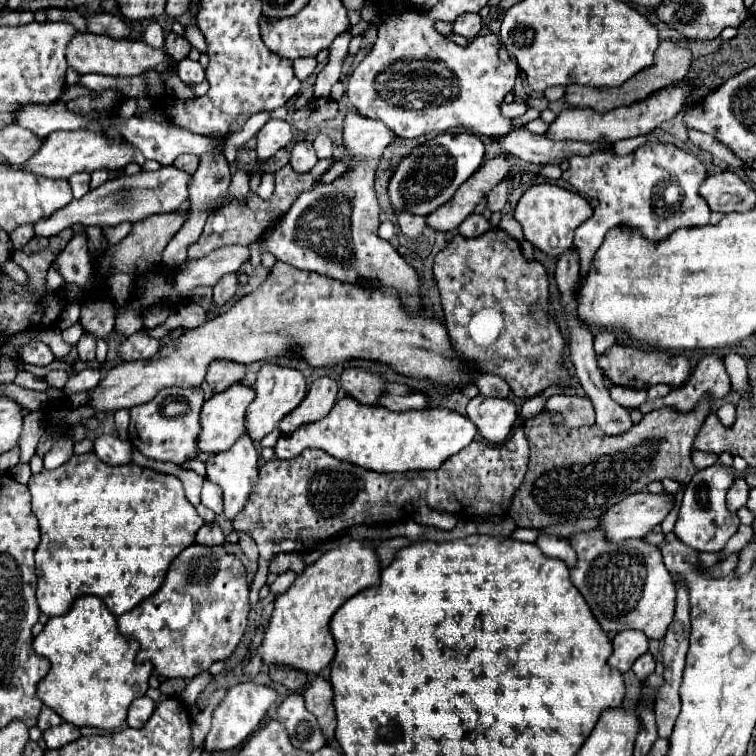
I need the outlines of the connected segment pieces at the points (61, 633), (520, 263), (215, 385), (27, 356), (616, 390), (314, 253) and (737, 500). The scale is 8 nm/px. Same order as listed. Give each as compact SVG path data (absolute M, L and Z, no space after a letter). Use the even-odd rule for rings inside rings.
M92 595L78 597L68 613L52 617L40 635L34 637L34 653L50 661L50 671L38 683L38 699L54 709L66 723L76 727L96 727L96 729L116 729L126 721L126 711L136 697L142 697L148 689L148 677L152 673L150 661L138 663L134 661L138 653L138 645L134 641L124 639L118 633L116 619L106 609L106 605Z
M490 229L480 237L462 237L456 235L446 249L442 249L436 255L434 261L434 277L442 295L442 307L444 307L444 317L446 317L446 327L450 333L450 343L454 347L454 351L466 361L472 363L474 367L482 369L482 373L492 373L502 377L510 389L514 391L516 397L528 399L528 397L536 397L542 391L546 391L550 385L572 385L572 373L570 369L566 369L564 365L564 339L560 335L558 325L552 321L542 321L542 315L548 313L548 273L544 269L544 265L540 261L534 259L526 259L524 253L520 251L520 245L516 239L512 239L506 231L502 229ZM480 309L496 309L498 313L502 313L504 317L504 327L498 335L498 339L488 345L476 345L474 339L470 337L468 331L468 323L472 319L474 313L478 313Z
M212 361L208 365L208 373L206 373L206 383L210 385L212 391L224 391L228 389L228 385L242 381L244 377L244 365L242 363L234 363L234 361Z
M30 341L20 349L20 359L32 365L48 365L54 361L54 355L50 347L44 345L42 341Z
M614 385L610 390L610 396L618 405L630 409L640 407L646 401L646 391L634 391L634 389L622 389L622 386Z
M348 111L342 127L342 145L350 159L350 169L332 183L316 183L306 193L300 193L290 211L274 227L270 239L260 241L260 249L268 249L278 261L296 269L314 271L340 283L364 289L392 287L400 295L402 309L414 315L424 311L420 275L388 241L378 237L380 207L374 193L374 175L384 149L394 139L392 129L382 125L380 119ZM336 217L342 217L340 235L332 227L332 219Z
M738 477L738 479L734 481L734 485L730 487L728 495L726 495L726 507L728 507L730 513L736 513L740 507L746 505L746 501L748 501L748 491L750 491L750 489L748 489L746 481L744 481L742 477Z

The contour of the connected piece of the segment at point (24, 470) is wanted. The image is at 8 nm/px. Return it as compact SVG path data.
M20 462L11 470L11 475L19 483L26 485L32 476L32 472L28 463Z

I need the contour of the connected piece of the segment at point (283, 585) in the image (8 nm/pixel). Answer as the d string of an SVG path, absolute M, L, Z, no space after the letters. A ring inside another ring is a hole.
M287 570L282 574L279 574L275 582L270 585L270 590L274 597L284 593L284 591L286 591L286 589L288 589L288 587L290 587L290 585L295 581L296 577L296 573L292 570Z

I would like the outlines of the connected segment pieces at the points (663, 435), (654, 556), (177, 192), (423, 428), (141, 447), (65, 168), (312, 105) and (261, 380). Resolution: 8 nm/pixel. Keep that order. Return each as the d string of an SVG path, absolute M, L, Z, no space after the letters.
M702 397L688 413L670 407L650 411L640 423L618 437L604 435L598 425L562 433L562 429L550 427L550 417L546 417L544 411L538 413L524 423L526 439L530 443L530 463L524 481L514 495L510 517L518 527L546 529L554 523L598 517L628 495L646 491L650 481L670 477L678 483L688 483L696 473L696 467L690 461L692 443L704 419L712 413L712 403L712 397Z
M584 531L570 537L578 553L578 565L570 569L570 579L590 605L602 631L618 633L624 629L644 631L648 639L662 639L674 617L674 583L662 563L656 545L630 539L620 545L604 541L602 531Z
M160 167L158 171L144 171L140 169L136 175L120 175L116 179L108 179L104 185L88 191L82 199L74 199L66 207L54 211L50 217L44 217L36 221L34 235L38 237L52 237L58 235L66 227L74 225L94 225L94 227L114 227L124 221L136 223L142 219L148 219L152 215L162 213L174 213L180 209L188 199L192 175L176 169L176 167Z
M354 397L336 401L332 411L314 423L298 427L290 435L280 435L276 441L276 457L292 459L304 449L322 449L332 457L366 467L380 473L406 473L420 469L438 469L448 457L466 449L478 435L472 421L448 409L422 409L422 411L390 411L380 405L360 405Z
M162 389L158 397L144 405L136 405L130 409L130 443L148 459L154 461L170 461L174 465L182 465L186 461L198 459L198 439L200 439L200 411L202 411L204 395L202 389Z
M78 129L78 131L54 131L46 139L42 139L40 149L22 165L18 167L22 173L32 173L38 177L48 177L48 179L68 179L70 175L78 171L92 173L94 169L122 169L128 165L132 159L136 159L140 165L144 165L144 157L138 153L136 147L130 143L112 143L108 141L106 133L94 133L90 129Z
M314 99L306 107L294 113L294 127L300 131L310 131L324 121L334 119L336 113L338 113L338 103L334 99Z
M264 363L258 371L254 389L256 389L256 399L246 411L246 427L248 427L248 435L254 441L262 441L262 437L266 437L278 427L284 415L288 415L294 407L300 405L300 401L306 395L306 379L298 369L278 365L278 363Z

